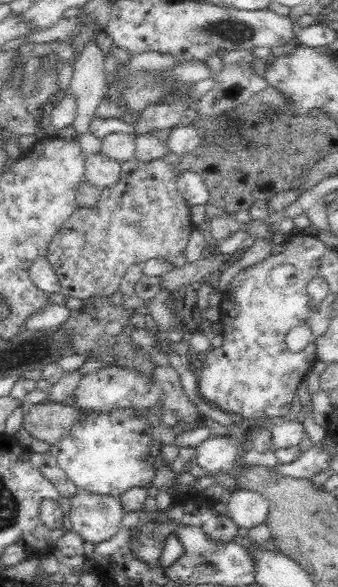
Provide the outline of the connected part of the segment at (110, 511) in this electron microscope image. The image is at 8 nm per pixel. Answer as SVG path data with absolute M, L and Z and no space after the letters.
M79 488L70 497L68 515L72 531L84 541L101 543L113 537L120 530L123 514L120 496L99 495Z

